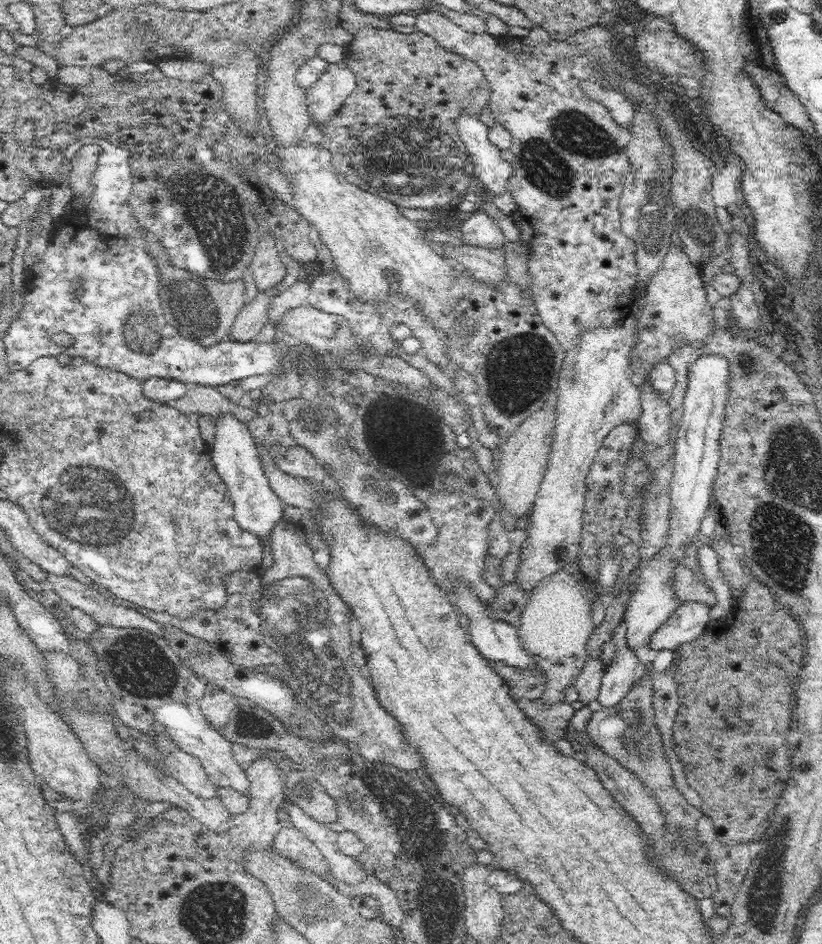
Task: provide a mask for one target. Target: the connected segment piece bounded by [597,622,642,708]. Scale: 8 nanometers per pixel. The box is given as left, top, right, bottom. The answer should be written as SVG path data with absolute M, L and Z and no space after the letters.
M622 622L615 631L613 642L617 647L616 657L605 668L605 674L601 680L597 700L604 708L616 706L621 702L637 680L642 667L634 651L627 645L626 636L623 635L625 630L625 624Z

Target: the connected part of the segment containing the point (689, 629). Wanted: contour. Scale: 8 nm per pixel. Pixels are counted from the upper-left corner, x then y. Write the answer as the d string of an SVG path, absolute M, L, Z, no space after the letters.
M700 601L683 602L652 636L648 647L674 651L682 644L693 642L706 630L710 622L710 608L710 605Z

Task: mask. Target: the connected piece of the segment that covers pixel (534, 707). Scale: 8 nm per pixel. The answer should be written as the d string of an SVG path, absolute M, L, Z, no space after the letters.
M534 700L522 705L522 709L530 720L541 730L541 738L544 742L556 742L565 738L566 726L569 726L570 719L575 710L570 703L556 702L556 704L543 704Z

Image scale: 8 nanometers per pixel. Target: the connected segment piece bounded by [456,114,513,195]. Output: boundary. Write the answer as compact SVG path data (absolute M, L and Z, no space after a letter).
M462 114L456 118L456 125L465 150L471 155L470 161L475 165L473 176L479 178L492 195L505 193L513 168L499 154L501 151L490 142L489 128L476 114Z

